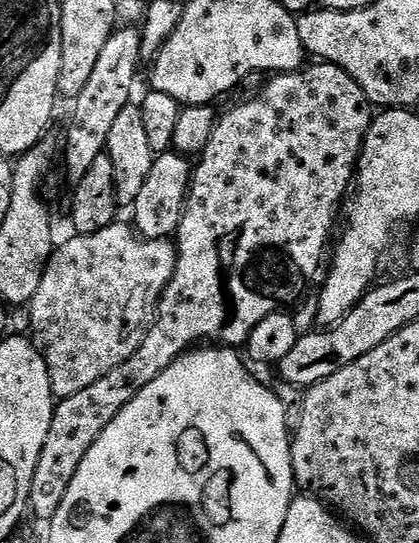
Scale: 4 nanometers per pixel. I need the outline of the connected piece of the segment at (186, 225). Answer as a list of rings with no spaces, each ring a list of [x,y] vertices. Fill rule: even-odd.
[[[322,60],[304,65],[302,69],[291,73],[276,73],[274,76],[268,77],[263,86],[257,92],[252,93],[249,98],[251,99],[248,102],[239,102],[232,110],[218,115],[212,135],[207,140],[207,146],[198,155],[199,163],[197,161],[194,163],[191,171],[191,187],[187,192],[187,202],[183,205],[183,215],[177,231],[175,271],[161,296],[159,307],[155,309],[155,316],[151,320],[151,325],[147,327],[147,334],[141,340],[137,352],[133,352],[133,356],[129,356],[129,360],[125,360],[125,364],[117,364],[117,368],[113,368],[113,372],[101,376],[101,380],[97,380],[97,384],[89,384],[89,388],[85,388],[85,392],[77,392],[77,396],[64,398],[56,405],[53,412],[53,424],[49,424],[49,436],[45,439],[45,448],[41,448],[41,460],[37,460],[37,472],[33,472],[33,488],[29,499],[30,513],[32,515],[35,513],[43,521],[43,524],[50,523],[51,518],[57,516],[57,508],[61,508],[61,500],[65,500],[65,492],[69,492],[69,484],[73,484],[73,476],[77,476],[77,468],[81,464],[81,460],[85,460],[85,452],[89,452],[89,448],[93,448],[97,436],[101,436],[101,432],[105,432],[105,428],[109,428],[109,424],[115,419],[117,412],[121,412],[121,408],[125,404],[129,404],[129,400],[133,400],[133,396],[137,396],[137,392],[141,392],[141,388],[145,388],[145,384],[153,384],[153,380],[157,380],[157,376],[161,376],[161,372],[165,372],[165,368],[169,368],[169,364],[173,364],[173,360],[196,347],[200,340],[210,340],[212,343],[222,344],[228,348],[246,347],[253,328],[257,328],[257,324],[261,320],[265,320],[265,316],[273,316],[286,311],[291,308],[287,306],[301,301],[306,296],[311,281],[319,274],[319,265],[322,262],[324,265],[325,255],[328,253],[329,243],[332,241],[331,229],[335,226],[335,217],[338,214],[340,217],[341,203],[348,197],[349,191],[352,189],[359,153],[371,127],[373,104],[365,96],[365,92],[357,84],[357,80],[353,80],[353,76],[349,76],[341,68],[334,66],[332,62]]]

